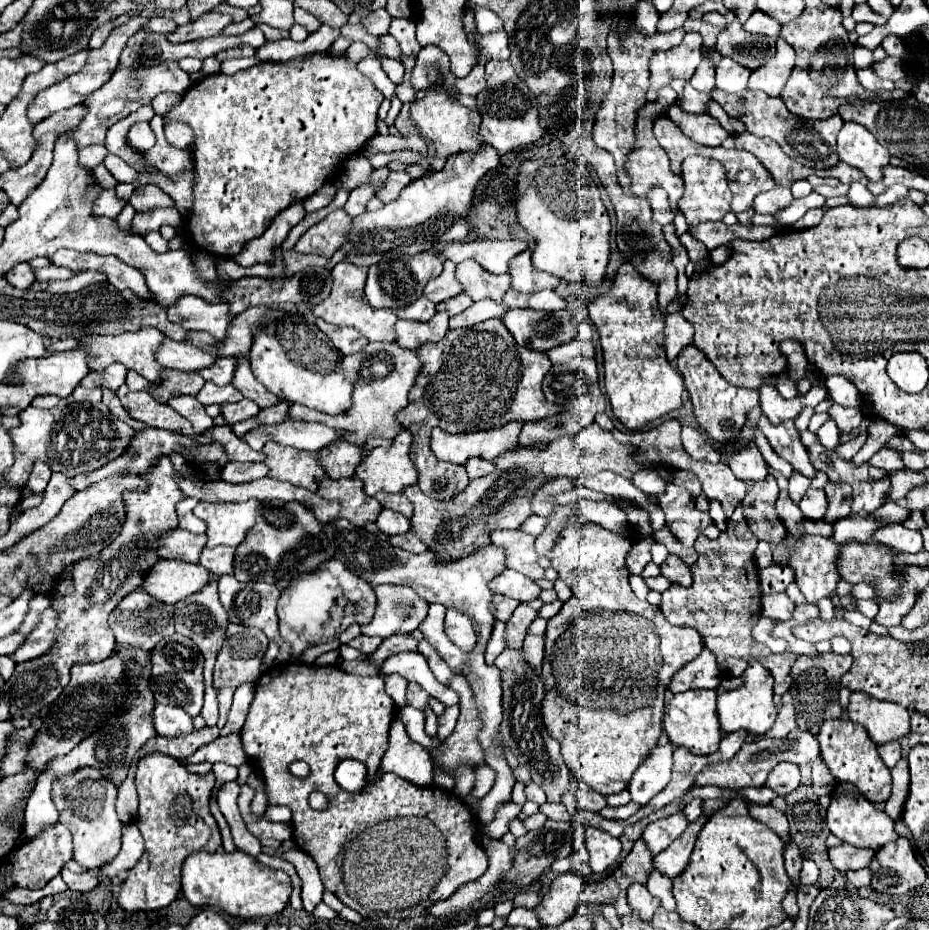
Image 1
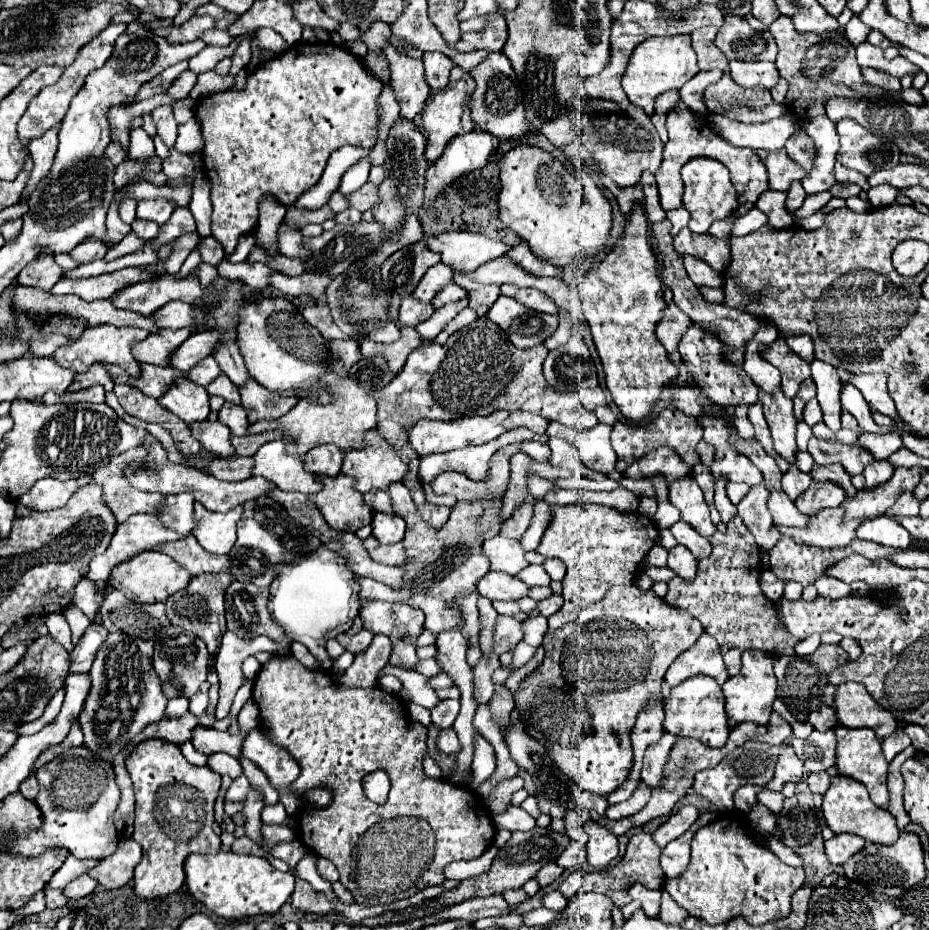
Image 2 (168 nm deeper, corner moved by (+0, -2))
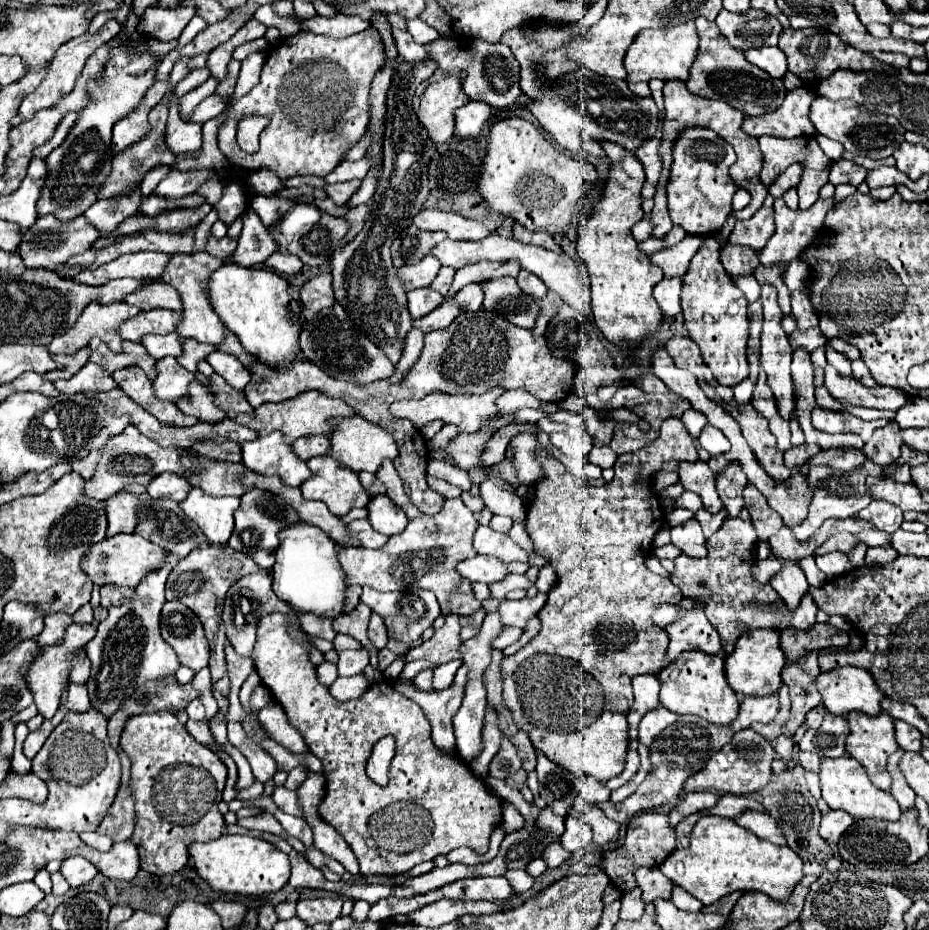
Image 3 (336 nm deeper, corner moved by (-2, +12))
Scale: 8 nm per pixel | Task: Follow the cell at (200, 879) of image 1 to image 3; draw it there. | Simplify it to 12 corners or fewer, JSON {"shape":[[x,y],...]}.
{"shape":[[253,836],[193,842],[217,892],[261,896],[287,884],[285,852]]}

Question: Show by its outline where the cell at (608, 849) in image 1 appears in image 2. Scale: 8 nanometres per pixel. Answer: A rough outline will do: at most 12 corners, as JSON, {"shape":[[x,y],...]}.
{"shape":[[593,820],[589,864],[605,870],[617,858],[617,836]]}

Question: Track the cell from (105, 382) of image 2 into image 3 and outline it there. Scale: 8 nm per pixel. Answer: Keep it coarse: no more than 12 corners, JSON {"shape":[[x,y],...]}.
{"shape":[[85,346],[75,354],[53,354],[63,366],[45,374],[47,380],[69,378],[77,374],[89,360],[91,348]]}

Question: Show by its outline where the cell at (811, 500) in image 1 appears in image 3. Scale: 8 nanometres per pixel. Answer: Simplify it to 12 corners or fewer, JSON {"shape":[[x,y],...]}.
{"shape":[[829,448],[809,458],[811,466],[837,470],[863,466],[867,456],[857,448]]}

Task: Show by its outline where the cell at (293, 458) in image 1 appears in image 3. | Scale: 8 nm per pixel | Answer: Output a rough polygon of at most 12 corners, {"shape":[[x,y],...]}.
{"shape":[[279,430],[243,442],[243,464],[301,486],[311,470]]}

